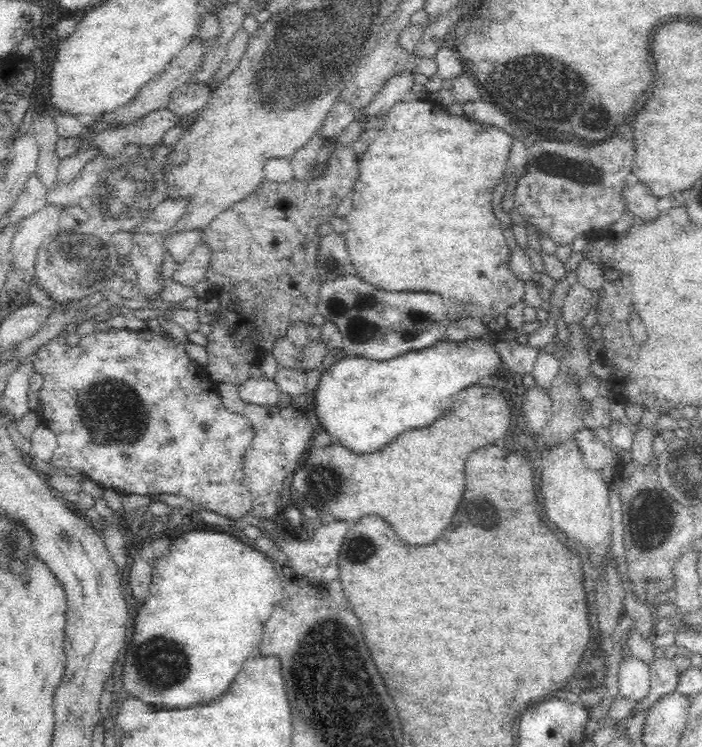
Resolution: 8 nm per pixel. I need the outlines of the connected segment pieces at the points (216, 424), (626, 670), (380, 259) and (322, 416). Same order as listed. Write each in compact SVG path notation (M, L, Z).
M148 328L141 331L110 330L106 333L93 332L82 337L82 340L71 348L66 346L65 338L61 335L42 346L33 357L34 372L41 375L42 384L39 386L37 407L42 423L50 428L57 438L51 463L58 468L75 468L86 478L96 481L101 486L110 486L118 492L127 494L179 494L188 498L194 506L216 512L220 516L237 520L245 516L251 509L251 494L244 488L242 467L247 448L254 436L254 425L249 418L239 413L232 413L224 408L217 392L216 383L210 378L203 364L192 360L186 352L185 344L172 336L168 328L162 332L151 332Z
M626 656L619 667L620 697L642 703L651 690L649 666L633 656Z
M411 97L395 104L386 114L384 128L371 136L366 150L360 156L358 178L353 184L352 191L353 208L344 216L350 227L343 236L356 274L368 284L388 292L434 292L442 295L452 323L464 318L473 318L484 325L488 337L498 340L499 336L510 329L506 321L506 310L521 300L525 287L525 282L519 280L509 268L511 250L504 244L502 226L500 220L496 220L492 208L492 188L505 174L509 160L510 138L509 133L494 126L472 121L465 116L451 115L446 111L446 107L430 99L418 100Z
M470 338L459 342L443 339L436 346L406 352L398 358L374 362L360 357L346 356L328 369L324 369L319 383L312 393L314 412L323 432L328 432L333 443L339 443L352 454L372 454L382 450L386 444L396 440L402 432L410 428L422 428L442 416L450 406L454 396L486 376L496 374L501 366L501 356L491 342L484 339Z

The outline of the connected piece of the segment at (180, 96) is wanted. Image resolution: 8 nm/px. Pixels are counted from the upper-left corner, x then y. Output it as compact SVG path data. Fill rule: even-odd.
M188 81L178 85L178 88L170 93L165 107L178 119L190 120L197 116L210 99L210 87Z

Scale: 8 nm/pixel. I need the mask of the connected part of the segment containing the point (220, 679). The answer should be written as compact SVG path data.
M196 530L196 532L186 532L180 535L180 538L174 540L153 566L150 594L138 606L136 630L134 630L134 636L132 636L132 644L128 646L128 652L126 652L126 662L124 662L124 672L122 672L122 684L124 684L126 693L130 698L140 700L140 702L148 705L154 704L154 706L164 708L164 710L168 710L168 708L188 708L188 706L198 704L198 702L210 702L216 696L224 694L230 688L230 684L236 680L244 662L250 656L260 654L256 648L262 640L264 622L268 620L274 605L282 600L284 585L285 582L281 578L281 573L277 565L270 559L269 554L259 551L252 543L244 544L244 541L242 542L227 533L210 530Z

